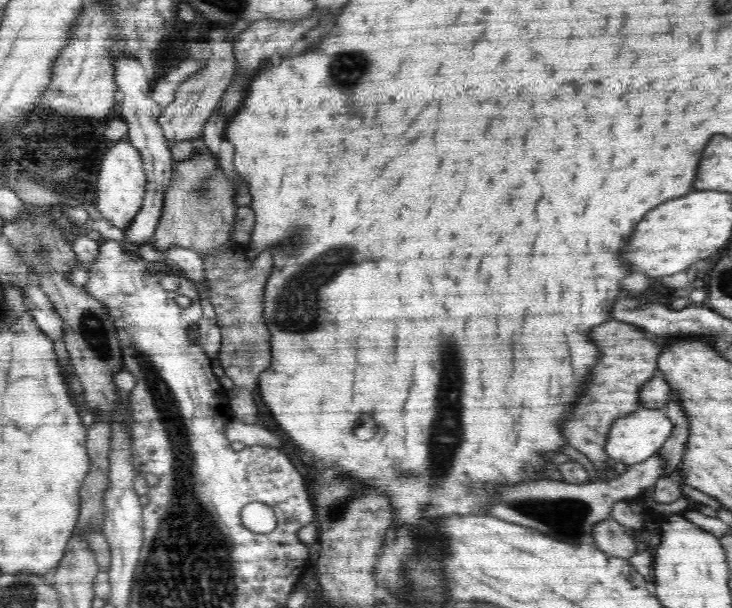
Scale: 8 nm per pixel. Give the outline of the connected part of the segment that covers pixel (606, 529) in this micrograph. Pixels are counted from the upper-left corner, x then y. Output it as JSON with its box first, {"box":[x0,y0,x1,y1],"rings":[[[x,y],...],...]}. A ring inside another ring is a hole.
{"box":[592,518,637,559],"rings":[[[608,518],[600,520],[594,526],[592,537],[594,537],[594,545],[599,547],[600,550],[607,551],[611,555],[618,555],[620,558],[628,559],[637,555],[636,544],[630,532],[627,527],[618,524],[612,518]]]}

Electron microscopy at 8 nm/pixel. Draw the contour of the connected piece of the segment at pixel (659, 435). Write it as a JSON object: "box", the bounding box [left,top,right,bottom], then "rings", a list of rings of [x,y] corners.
{"box":[605,406,674,465],"rings":[[[640,406],[637,410],[620,415],[613,420],[605,440],[605,452],[610,458],[626,465],[644,462],[647,458],[656,455],[656,452],[670,439],[672,428],[674,425],[672,425],[666,411]]]}

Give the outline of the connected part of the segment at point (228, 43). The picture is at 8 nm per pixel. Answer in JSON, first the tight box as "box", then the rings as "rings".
{"box":[158,24,236,148],"rings":[[[225,24],[222,27],[212,29],[205,38],[209,53],[204,68],[184,80],[176,88],[173,102],[163,107],[163,113],[158,117],[158,124],[162,129],[162,134],[169,148],[172,148],[178,142],[192,140],[192,138],[196,138],[198,135],[202,136],[208,118],[219,107],[222,94],[230,86],[230,80],[232,80],[235,73],[233,42],[236,40],[236,36],[227,37],[226,32],[231,29],[230,25]]]}

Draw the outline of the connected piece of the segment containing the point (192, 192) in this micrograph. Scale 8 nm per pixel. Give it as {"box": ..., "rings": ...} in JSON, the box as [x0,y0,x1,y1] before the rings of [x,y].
{"box":[153,148,238,259],"rings":[[[210,148],[198,152],[198,158],[186,164],[178,164],[174,184],[164,190],[164,206],[161,207],[160,223],[157,224],[153,236],[153,246],[162,254],[170,246],[181,246],[188,250],[196,251],[202,259],[208,254],[216,254],[218,250],[224,250],[226,244],[232,243],[232,230],[236,223],[236,209],[238,206],[232,202],[234,198],[234,184],[218,170],[218,164],[214,158],[210,158]]]}

